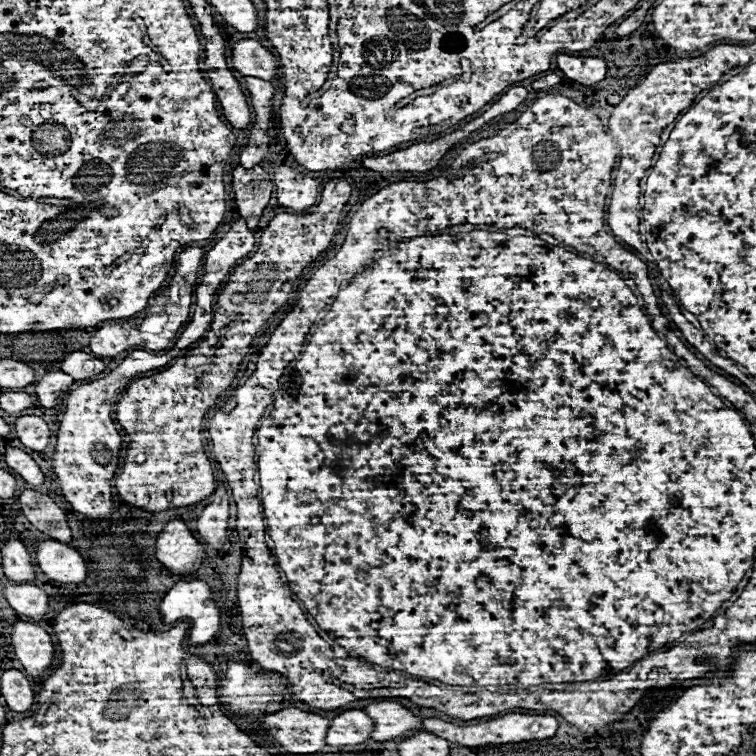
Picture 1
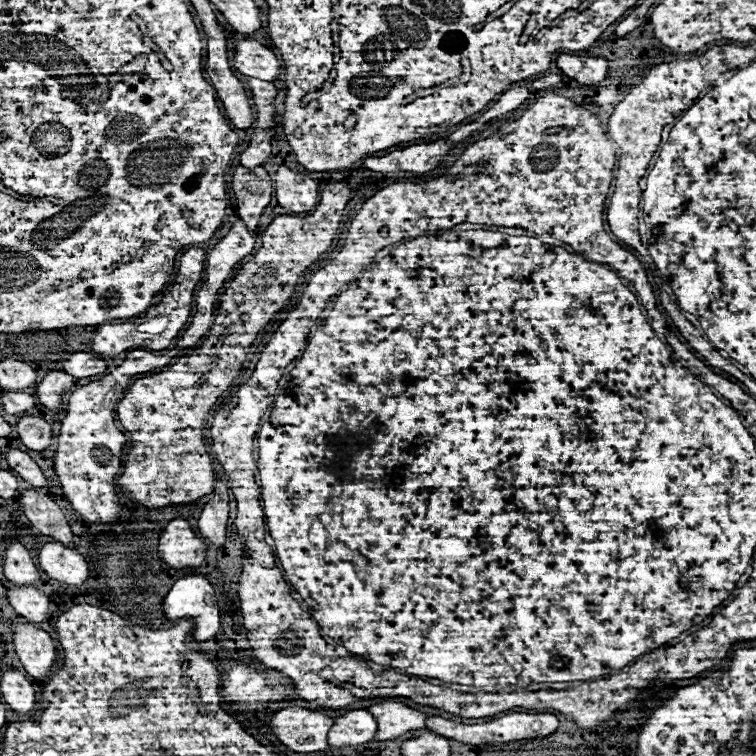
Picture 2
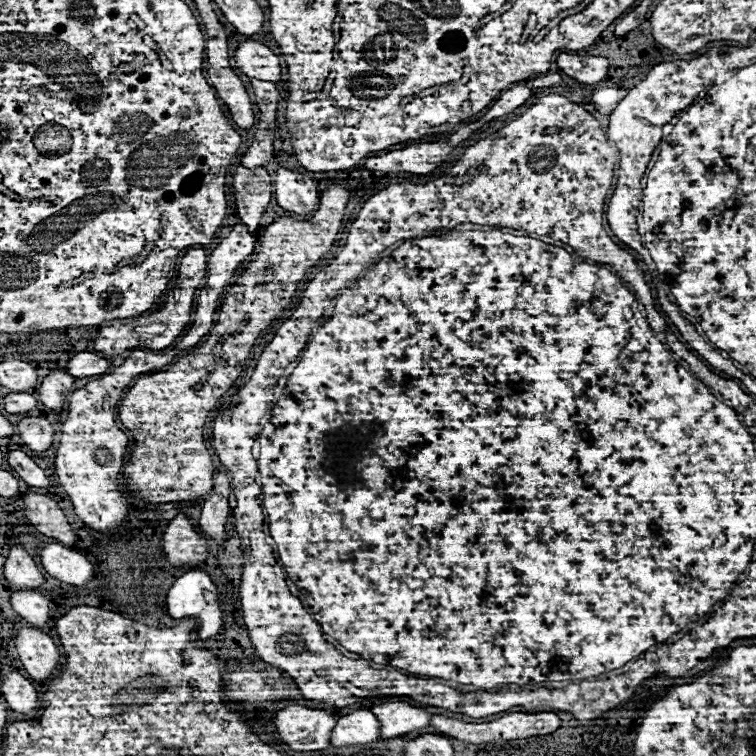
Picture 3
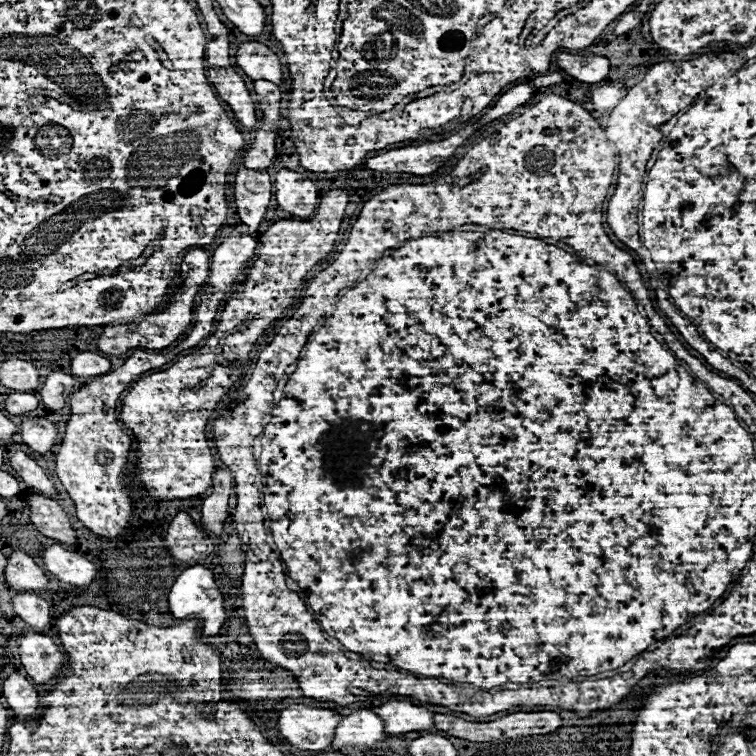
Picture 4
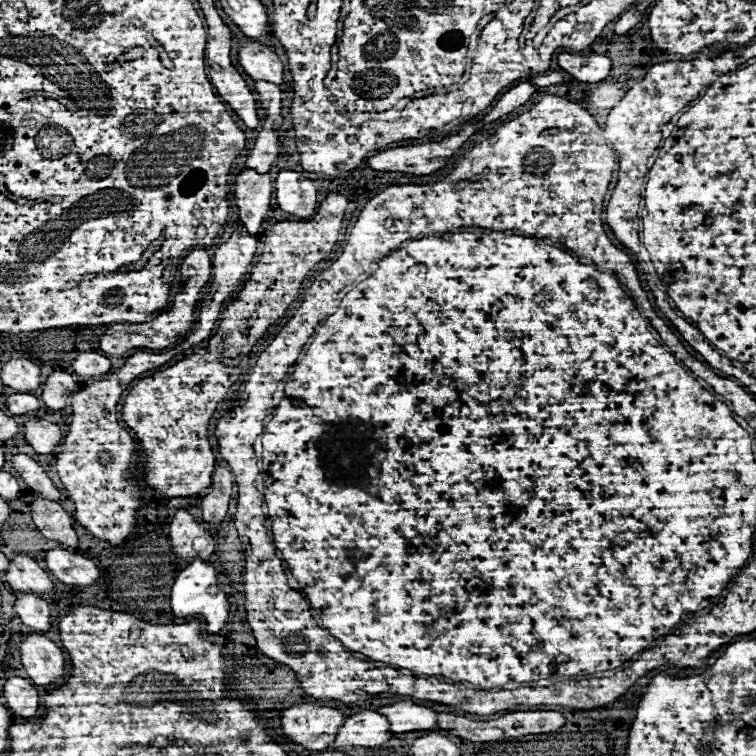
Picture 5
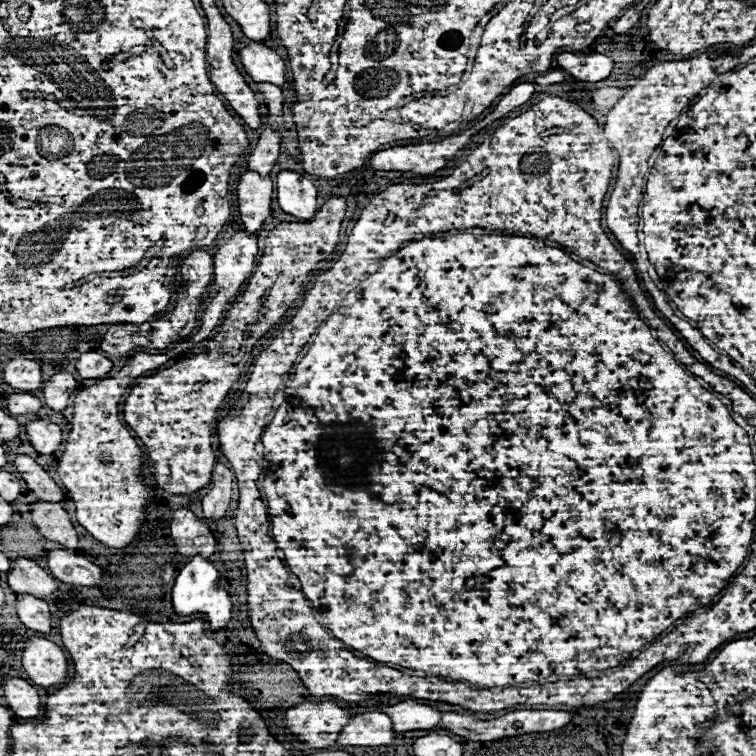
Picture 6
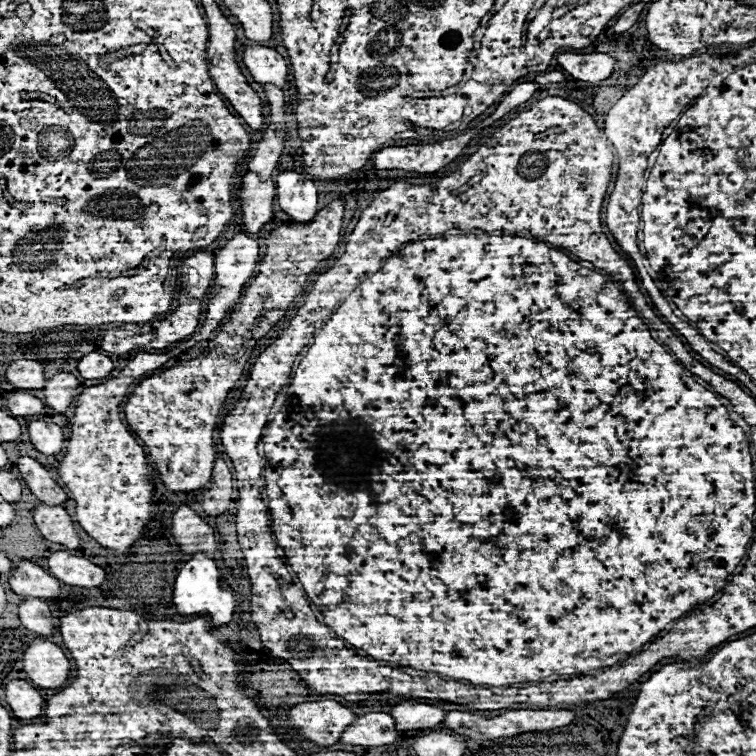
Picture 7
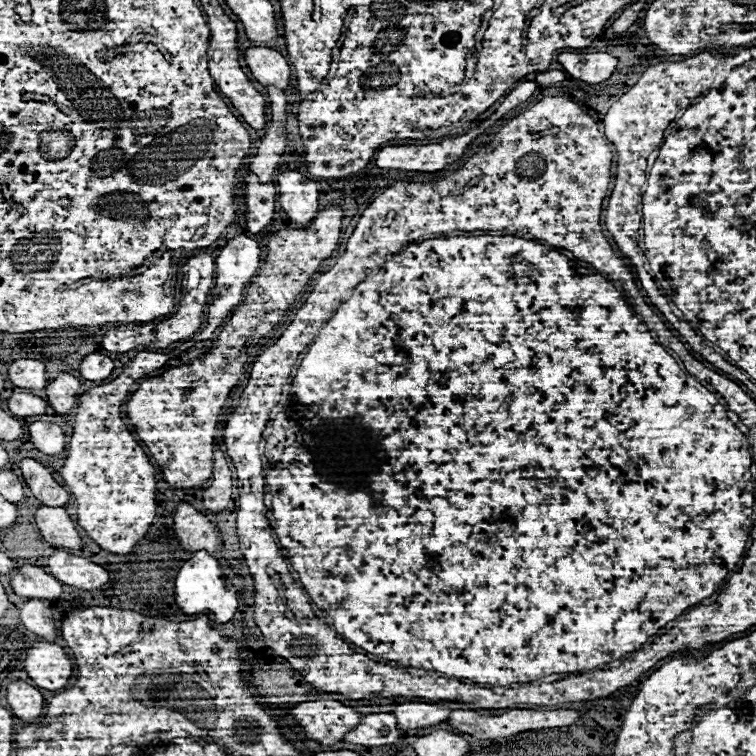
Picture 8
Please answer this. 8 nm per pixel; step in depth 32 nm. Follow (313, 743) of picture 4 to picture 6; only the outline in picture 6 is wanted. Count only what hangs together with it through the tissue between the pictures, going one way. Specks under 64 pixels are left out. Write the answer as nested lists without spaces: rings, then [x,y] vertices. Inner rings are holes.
[[[302,702],[286,710],[286,732],[310,748],[328,748],[352,716],[334,702]]]

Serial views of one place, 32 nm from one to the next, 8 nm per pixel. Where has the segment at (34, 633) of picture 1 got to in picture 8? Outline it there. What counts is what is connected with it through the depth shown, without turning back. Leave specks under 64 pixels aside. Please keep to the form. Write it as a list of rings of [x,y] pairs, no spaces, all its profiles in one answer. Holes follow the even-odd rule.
[[[40,640],[40,642],[34,642],[32,648],[28,648],[24,670],[36,682],[38,688],[62,690],[70,680],[72,662],[64,654],[62,646]]]

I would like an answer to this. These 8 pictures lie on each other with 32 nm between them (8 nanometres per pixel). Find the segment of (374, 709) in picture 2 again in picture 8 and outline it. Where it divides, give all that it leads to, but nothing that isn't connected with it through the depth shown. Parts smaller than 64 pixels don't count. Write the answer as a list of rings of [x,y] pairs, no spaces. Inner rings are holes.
[[[406,702],[406,704],[398,704],[392,710],[392,714],[396,716],[400,730],[412,730],[412,728],[428,728],[444,722],[450,710],[444,708],[442,704]]]

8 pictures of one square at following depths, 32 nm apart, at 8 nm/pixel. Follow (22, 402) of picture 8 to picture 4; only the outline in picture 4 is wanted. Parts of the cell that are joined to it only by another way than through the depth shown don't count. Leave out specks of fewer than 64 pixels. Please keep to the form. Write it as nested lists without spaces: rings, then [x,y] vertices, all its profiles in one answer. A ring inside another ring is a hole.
[[[12,392],[8,394],[4,406],[10,414],[26,414],[38,408],[38,398],[30,392]]]

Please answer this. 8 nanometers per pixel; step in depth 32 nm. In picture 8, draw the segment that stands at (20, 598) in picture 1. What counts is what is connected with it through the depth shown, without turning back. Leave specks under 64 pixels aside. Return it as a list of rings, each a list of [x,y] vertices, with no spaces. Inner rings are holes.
[[[30,598],[28,602],[24,602],[20,606],[20,620],[22,624],[34,632],[36,636],[40,636],[42,640],[52,642],[56,636],[56,624],[52,620],[52,612],[50,608],[36,598]]]

